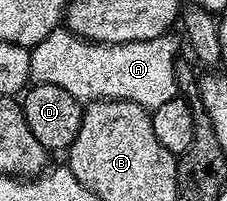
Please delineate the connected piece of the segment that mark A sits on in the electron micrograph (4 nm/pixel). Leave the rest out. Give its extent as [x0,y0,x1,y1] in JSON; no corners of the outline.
[29,28,179,112]

